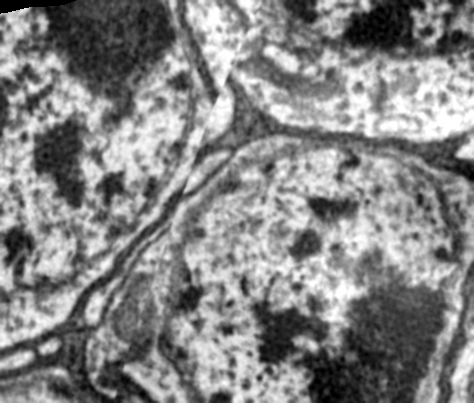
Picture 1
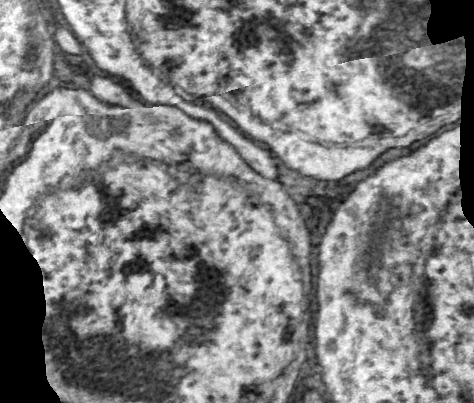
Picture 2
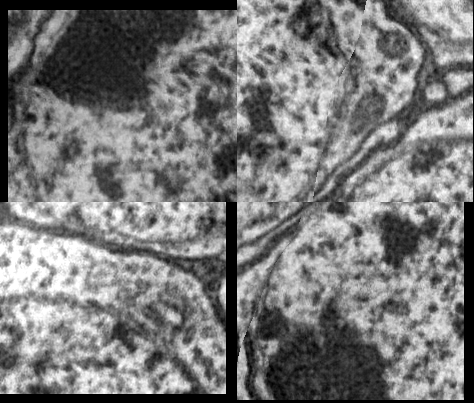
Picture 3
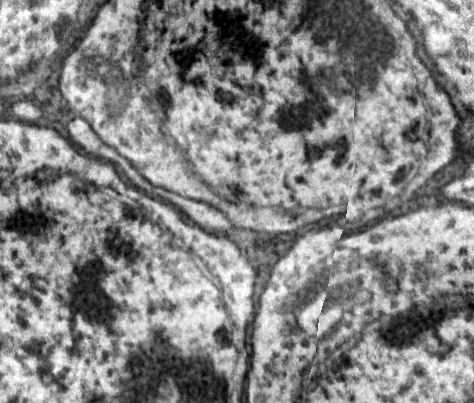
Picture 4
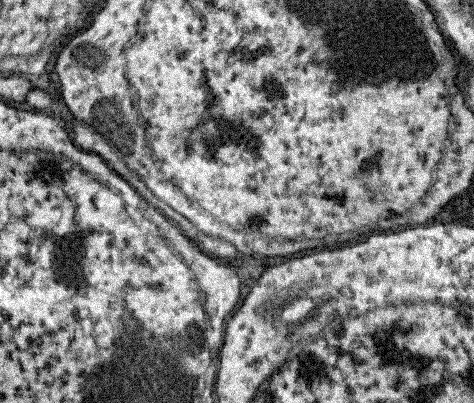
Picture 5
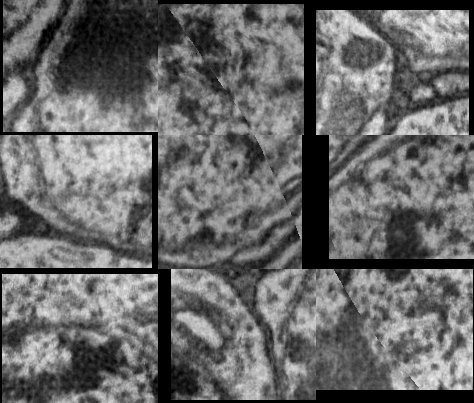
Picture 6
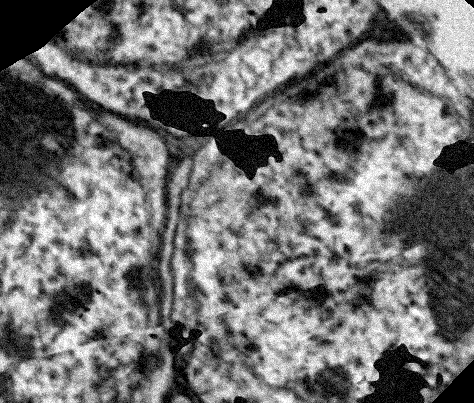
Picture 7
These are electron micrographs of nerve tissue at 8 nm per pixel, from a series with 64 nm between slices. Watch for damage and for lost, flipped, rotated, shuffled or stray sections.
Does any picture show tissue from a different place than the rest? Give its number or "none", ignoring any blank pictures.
none

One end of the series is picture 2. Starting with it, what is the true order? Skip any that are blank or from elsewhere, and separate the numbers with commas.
2, 4, 1, 6, 5, 3, 7

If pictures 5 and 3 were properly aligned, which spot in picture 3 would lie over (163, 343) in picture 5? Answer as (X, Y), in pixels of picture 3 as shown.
(303, 329)

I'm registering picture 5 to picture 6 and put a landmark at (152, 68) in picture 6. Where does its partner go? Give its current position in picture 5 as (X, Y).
(332, 58)

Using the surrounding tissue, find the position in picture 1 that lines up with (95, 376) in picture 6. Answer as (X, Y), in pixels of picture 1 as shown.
(372, 13)

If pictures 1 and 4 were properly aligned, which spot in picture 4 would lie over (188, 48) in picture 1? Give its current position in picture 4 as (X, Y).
(238, 364)

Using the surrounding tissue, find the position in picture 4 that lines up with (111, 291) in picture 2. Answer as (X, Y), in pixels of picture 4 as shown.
(271, 24)

